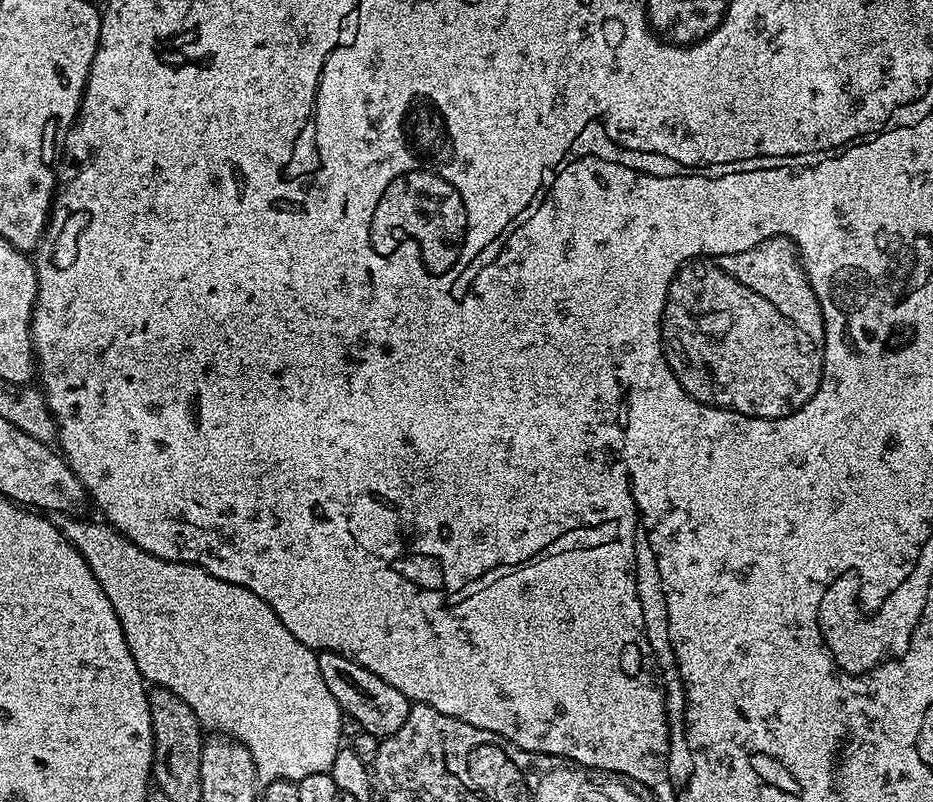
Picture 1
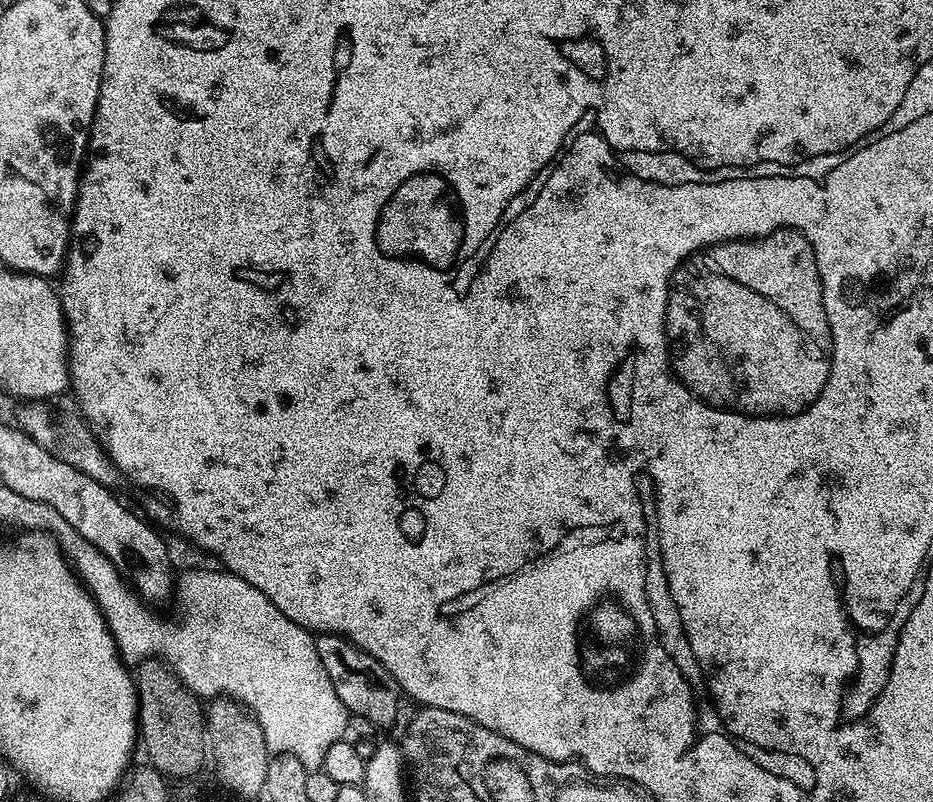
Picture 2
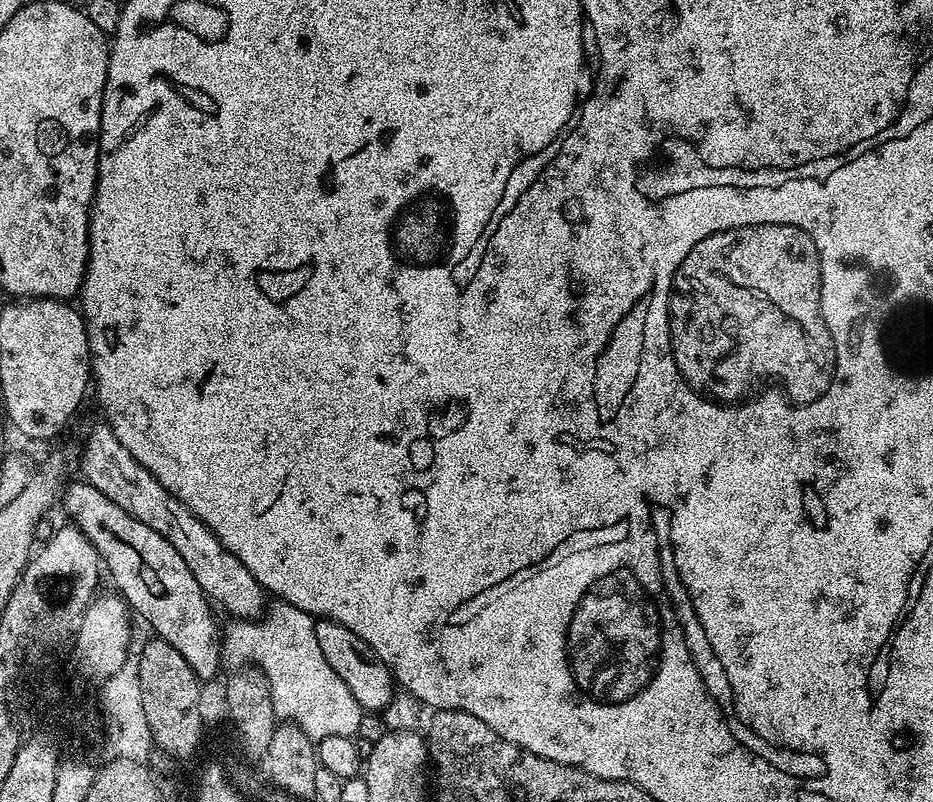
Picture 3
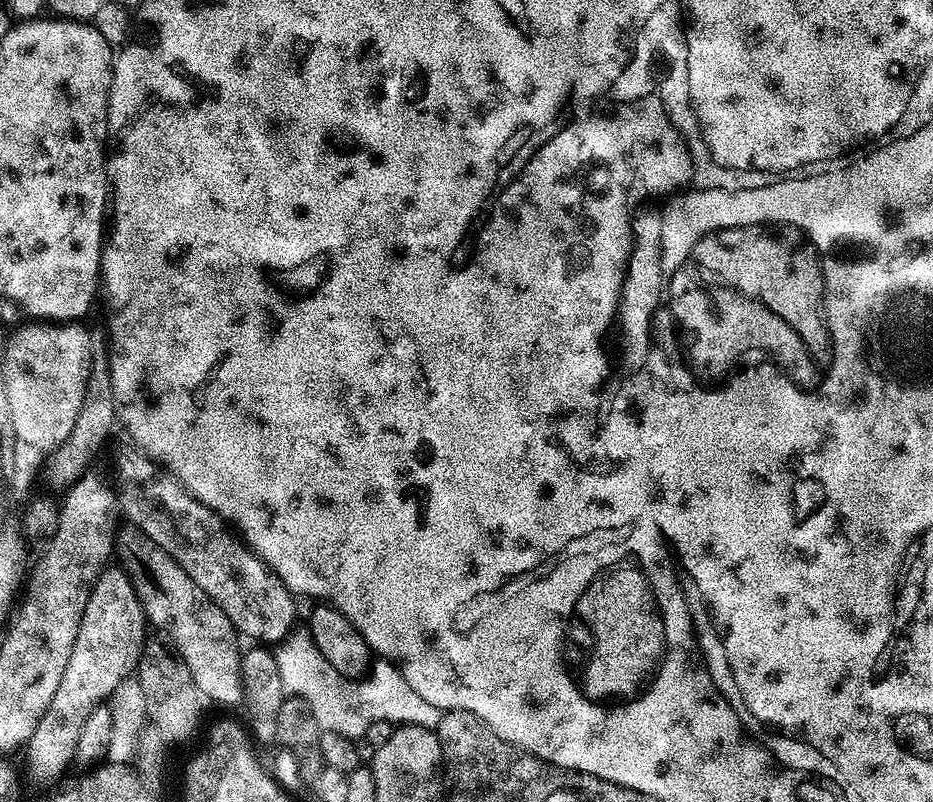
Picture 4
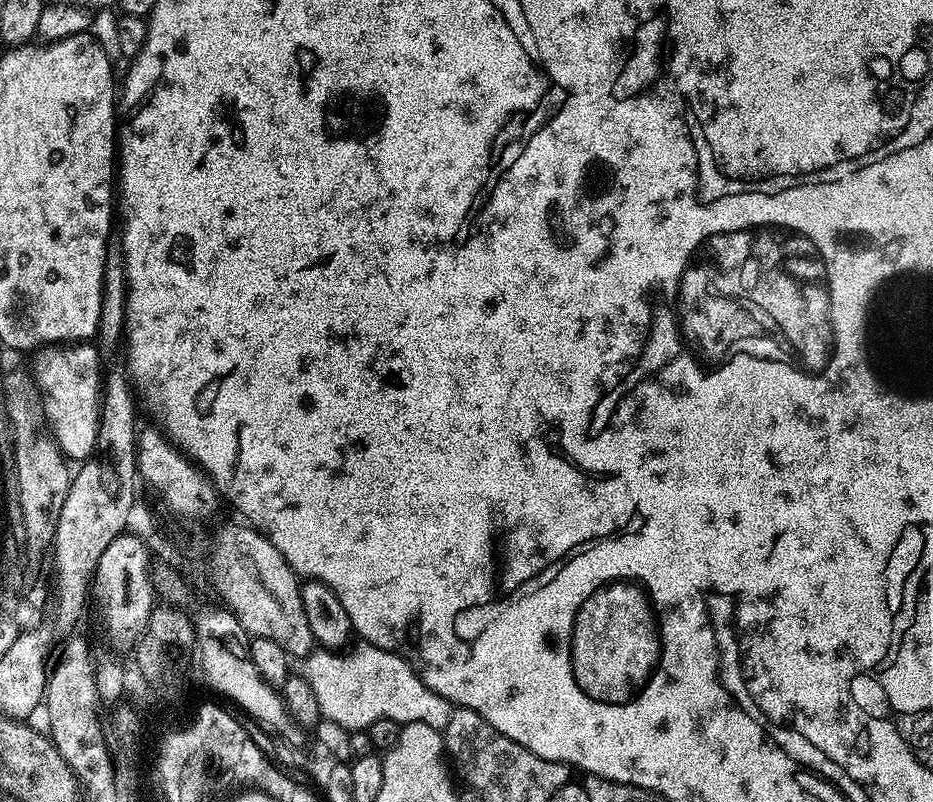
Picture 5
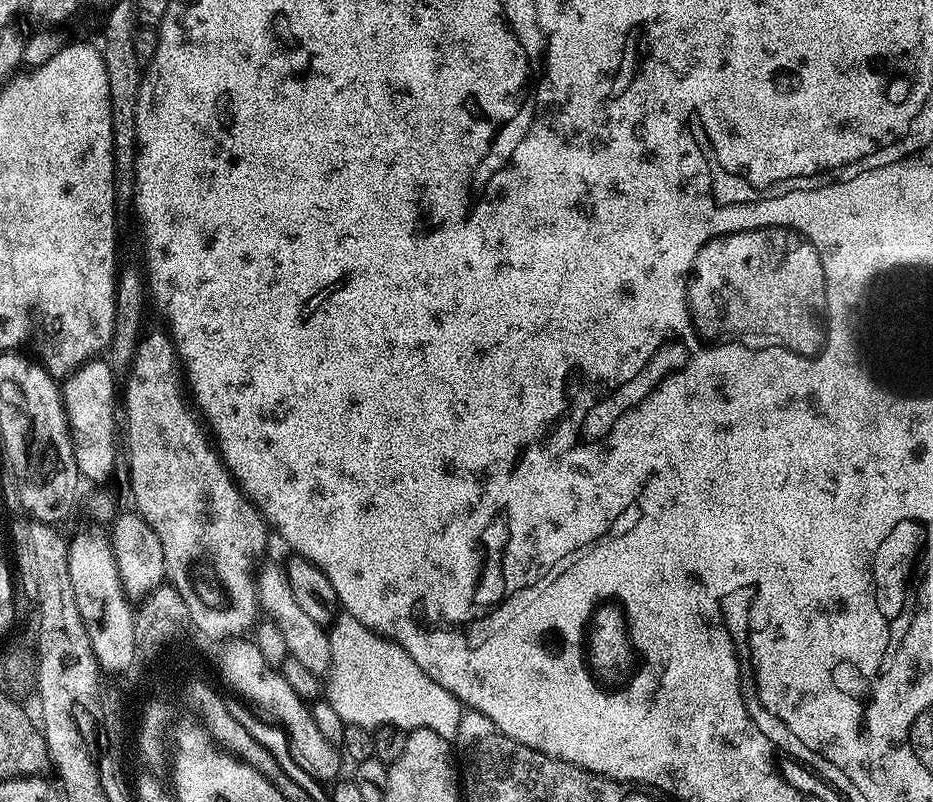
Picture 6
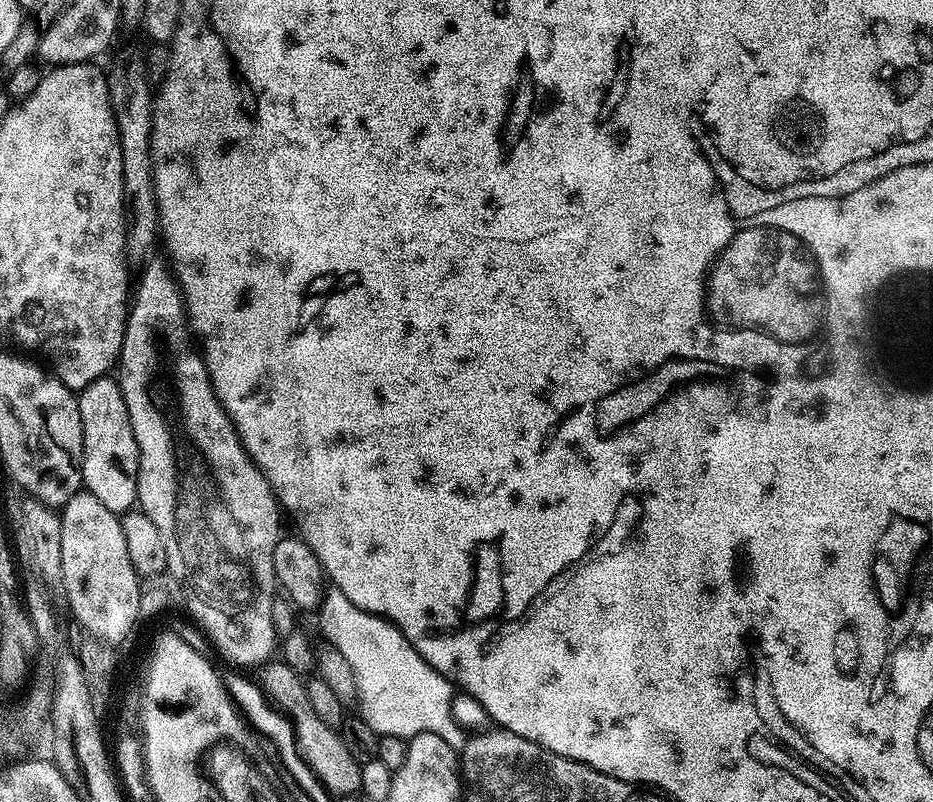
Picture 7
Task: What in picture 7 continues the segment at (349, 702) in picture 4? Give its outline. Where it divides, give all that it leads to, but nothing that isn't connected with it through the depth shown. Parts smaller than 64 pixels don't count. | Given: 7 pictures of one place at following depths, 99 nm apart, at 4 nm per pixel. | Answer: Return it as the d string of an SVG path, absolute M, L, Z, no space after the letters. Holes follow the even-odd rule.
M329 587L325 591L324 599L321 600L318 609L320 615L320 628L324 631L324 636L329 640L331 647L346 662L350 662L350 670L354 670L356 679L356 691L359 703L364 703L362 716L368 724L381 737L404 736L411 738L420 732L436 734L439 738L444 738L453 748L460 750L464 747L466 732L456 724L451 714L452 697L454 695L454 685L452 681L446 679L438 670L431 668L427 662L414 650L414 646L400 631L383 616L375 616L350 602L342 590Z

